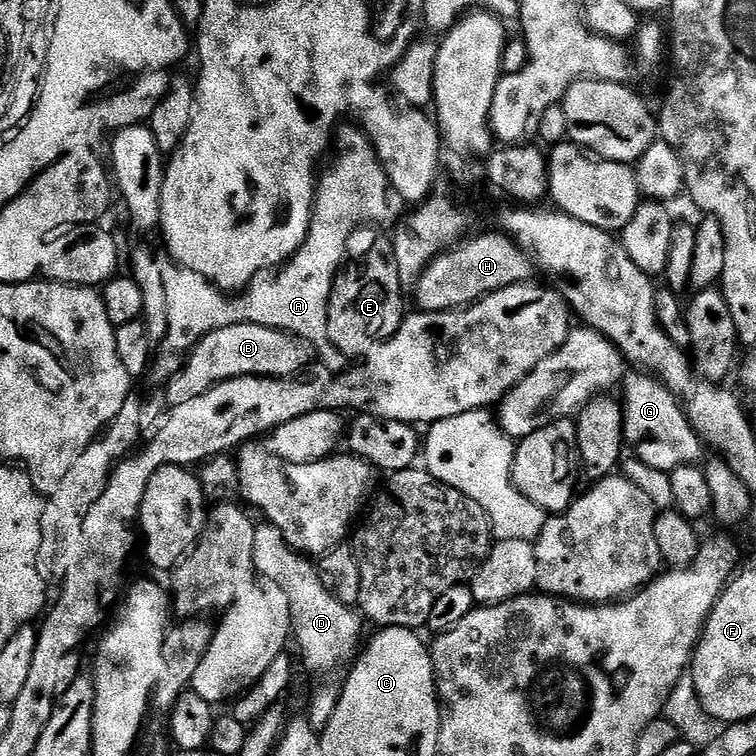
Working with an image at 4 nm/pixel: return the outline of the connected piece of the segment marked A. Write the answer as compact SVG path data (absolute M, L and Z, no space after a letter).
M311 225L308 241L301 246L290 263L279 271L280 277L276 281L257 278L247 291L232 299L194 270L179 266L165 267L164 281L169 306L168 336L172 340L184 340L188 335L200 338L219 328L248 321L291 333L303 341L327 341L328 307L332 301L332 291L336 289L336 277L340 275L348 259L348 252L342 252L340 257L338 250L342 250L342 246L338 240L334 240L334 246L326 246L328 254L322 254L318 252L318 248L324 248L320 244L328 240L316 236L320 236L320 228Z

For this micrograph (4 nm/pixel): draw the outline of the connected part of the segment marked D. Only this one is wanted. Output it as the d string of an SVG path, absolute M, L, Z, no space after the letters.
M269 522L257 525L254 536L254 562L257 573L270 584L278 586L290 602L294 640L300 646L305 666L314 674L330 674L357 646L364 627L363 617L339 600L324 584L323 578L307 557L297 553L287 544L282 532Z

